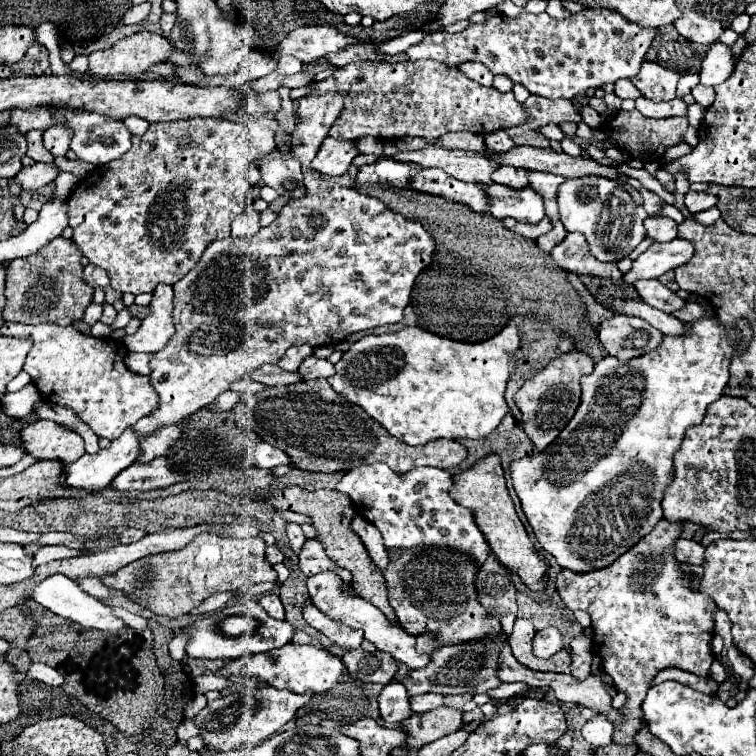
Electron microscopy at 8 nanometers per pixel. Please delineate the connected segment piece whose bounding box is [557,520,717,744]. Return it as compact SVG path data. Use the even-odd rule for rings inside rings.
M661 520L659 526L655 526L645 540L641 540L633 550L627 550L613 566L577 574L571 570L561 570L557 576L557 592L567 608L571 610L585 610L591 614L591 626L595 630L593 636L593 652L601 658L603 672L611 676L617 690L627 692L627 702L621 708L621 712L627 716L627 722L615 728L613 742L617 744L633 744L635 730L641 728L641 702L649 690L651 678L663 670L663 668L681 668L687 672L693 672L697 676L707 676L709 666L713 664L715 656L709 648L713 638L713 614L717 610L717 604L713 598L697 592L691 588L691 576L677 568L677 560L673 558L673 542L681 534L681 524L665 522Z

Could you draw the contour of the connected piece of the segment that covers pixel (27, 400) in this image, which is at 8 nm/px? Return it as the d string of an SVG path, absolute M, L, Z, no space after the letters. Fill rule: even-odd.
M29 382L19 392L5 394L1 404L3 404L3 410L5 410L7 416L11 416L11 418L25 418L27 414L33 412L37 402L41 402L41 394L39 394L37 386L33 382Z

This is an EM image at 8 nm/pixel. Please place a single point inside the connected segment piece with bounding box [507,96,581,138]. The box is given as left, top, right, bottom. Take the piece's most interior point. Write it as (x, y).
(543, 111)

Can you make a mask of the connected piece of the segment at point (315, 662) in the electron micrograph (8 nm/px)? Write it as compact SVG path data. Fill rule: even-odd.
M285 644L281 648L273 648L265 654L249 654L243 658L235 658L235 660L231 660L231 662L227 662L221 668L211 670L211 672L217 676L249 674L249 676L255 676L255 678L267 682L273 688L285 688L285 690L291 690L297 694L305 694L309 690L313 694L321 694L321 692L331 690L339 682L339 676L343 674L343 670L345 670L343 662L323 648L317 648L313 644L303 644L303 646Z

